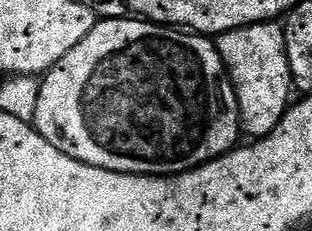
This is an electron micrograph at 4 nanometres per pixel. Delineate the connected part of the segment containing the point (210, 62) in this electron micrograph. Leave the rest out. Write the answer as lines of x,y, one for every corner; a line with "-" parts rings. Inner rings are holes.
131,17
100,19
97,20
96,26
90,31
90,35
86,35
86,39
82,39
82,43
78,43
78,47
74,47
65,57
58,59
55,67
43,74
42,80
39,82
40,91
38,93
34,128
46,140
54,143
54,147
58,147
58,151
99,169
109,169
115,173
135,173
137,175
187,173
188,170
196,169
199,165
204,165
215,157
220,157
224,153
231,153
233,149
237,148
238,142
241,140
241,138
239,139
239,137
242,137
242,130
240,128
238,99
232,82
227,79
222,80
224,76
224,64
220,58
220,53
216,49
216,42
207,36

